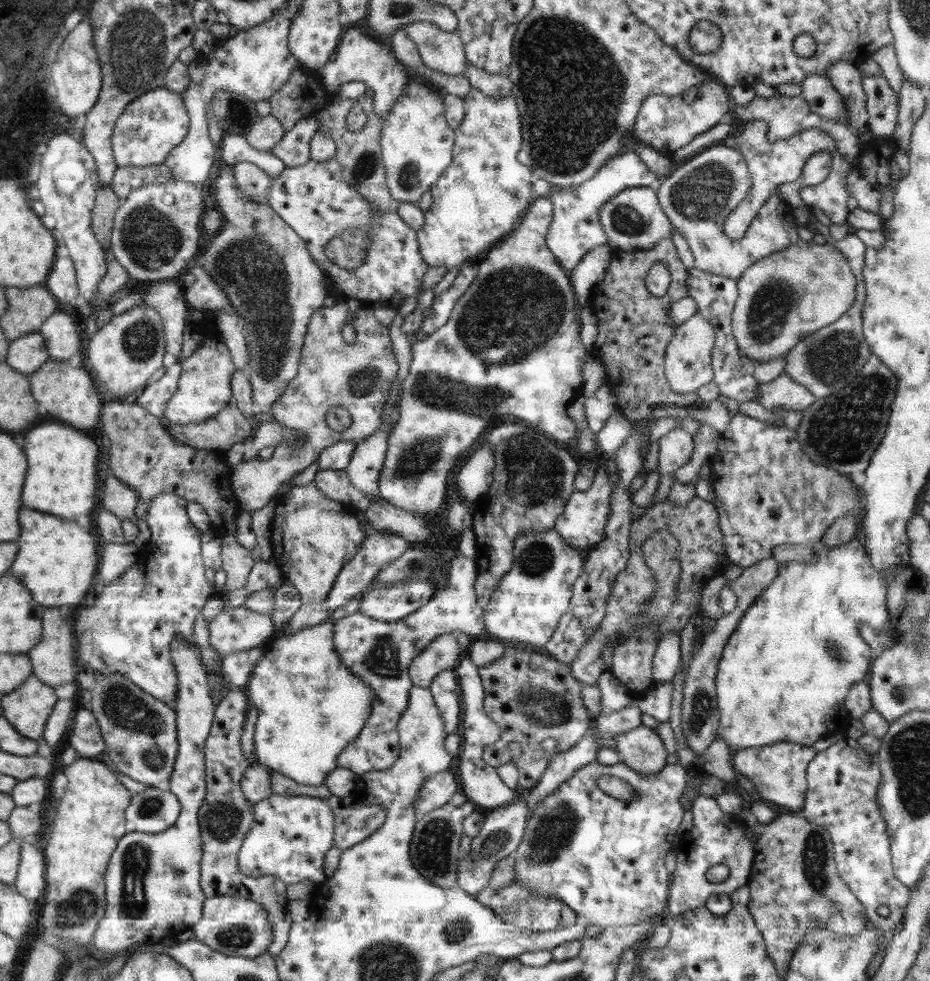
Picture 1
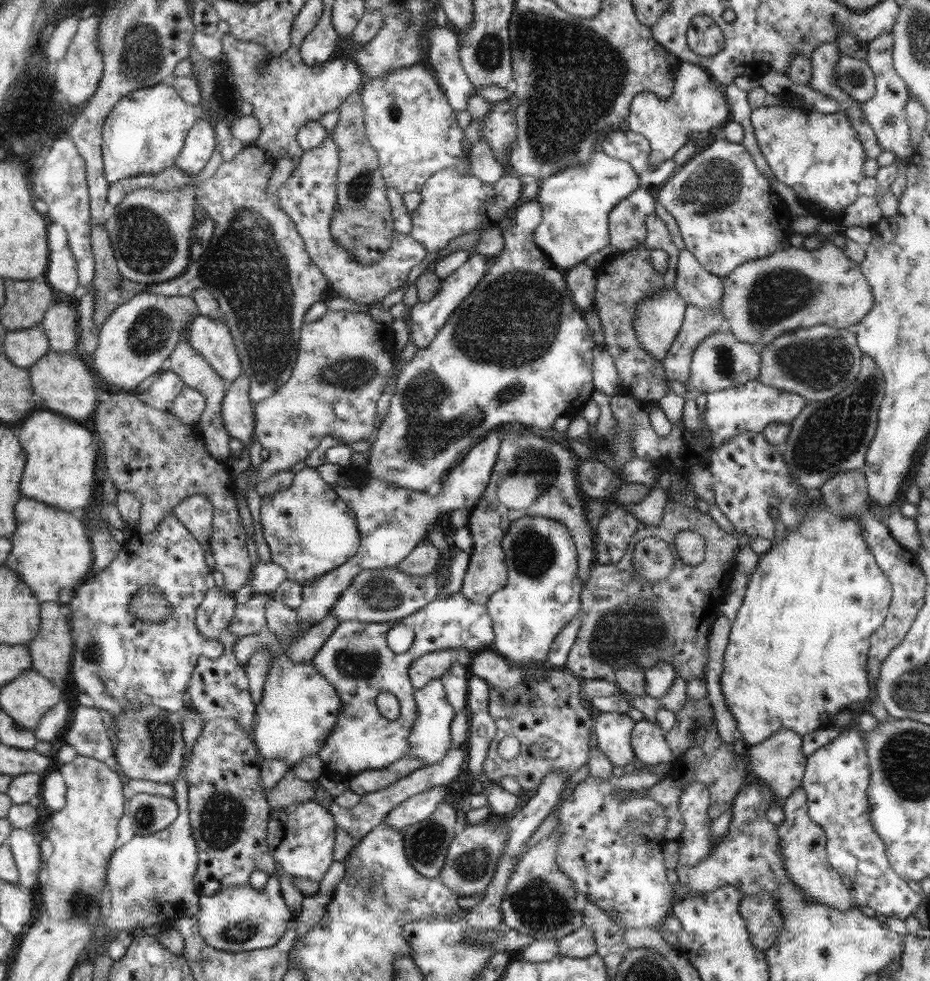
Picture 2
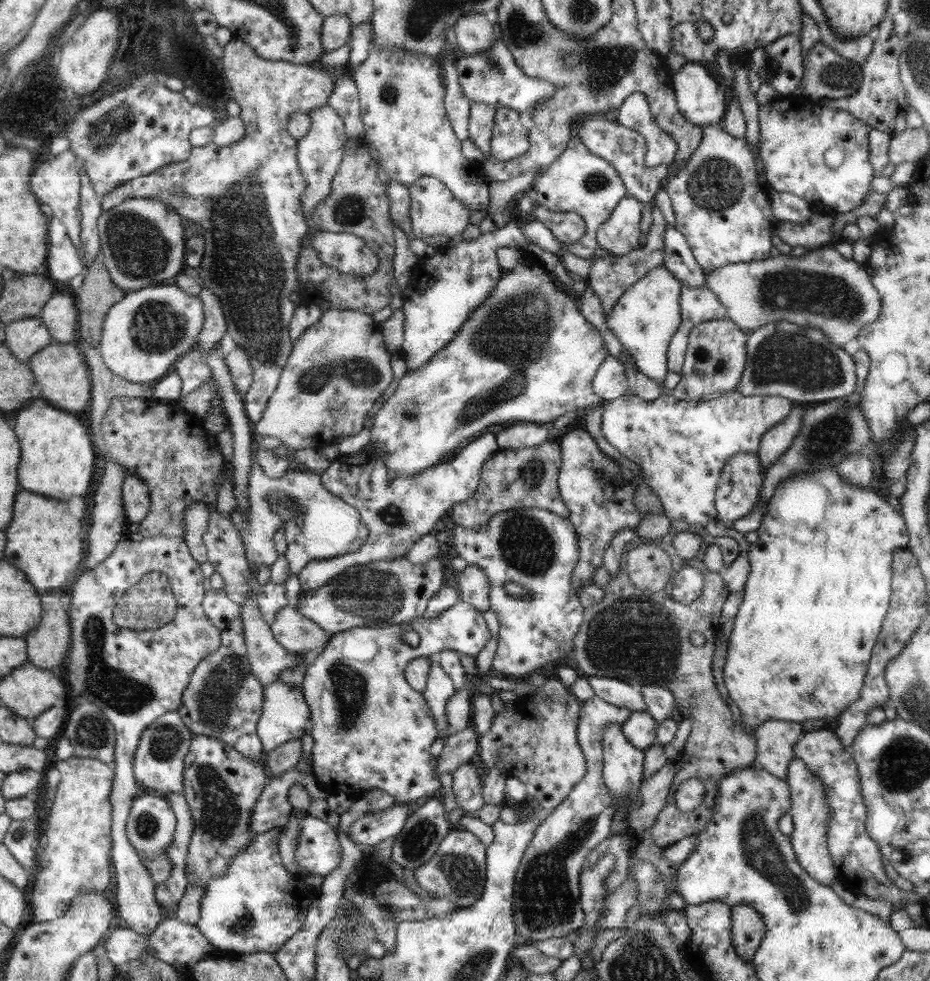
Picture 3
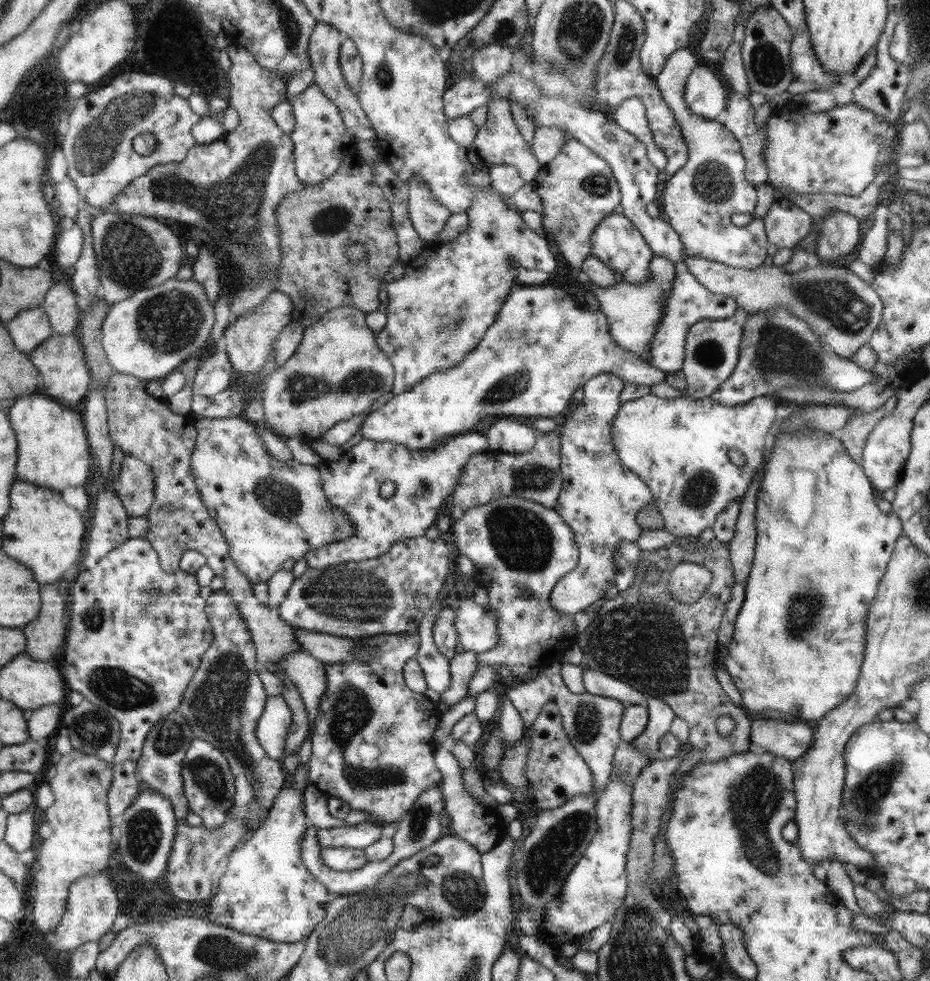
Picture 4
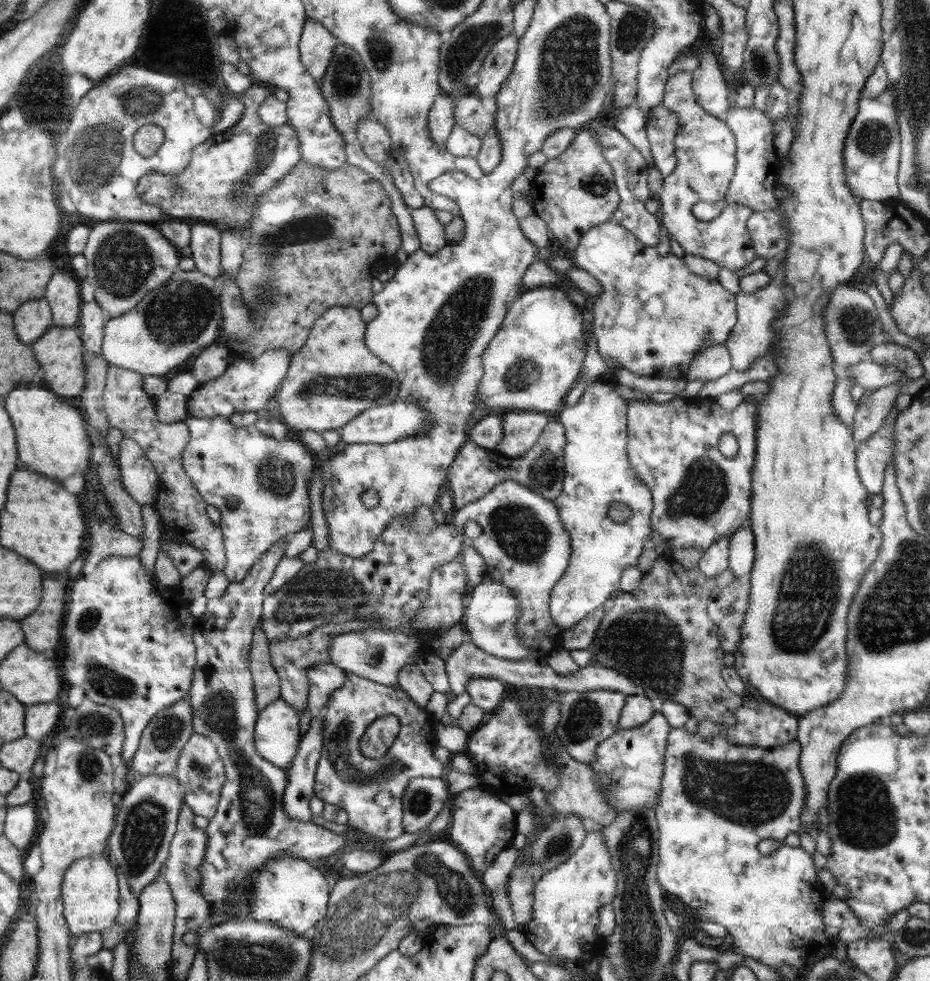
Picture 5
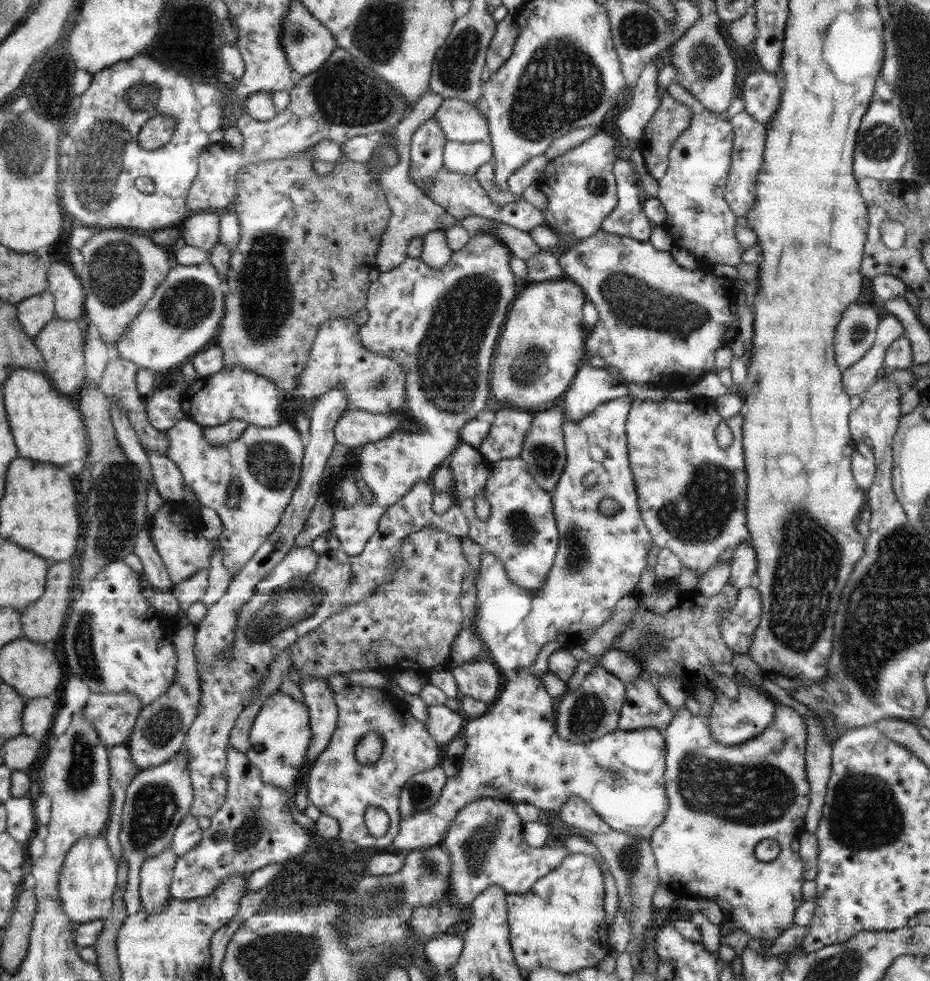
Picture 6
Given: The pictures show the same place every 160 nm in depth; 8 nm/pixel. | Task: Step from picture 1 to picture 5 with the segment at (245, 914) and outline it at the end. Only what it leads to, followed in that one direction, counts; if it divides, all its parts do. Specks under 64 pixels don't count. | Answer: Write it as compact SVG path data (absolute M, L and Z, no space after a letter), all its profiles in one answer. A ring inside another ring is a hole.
M312 719L310 728L303 735L299 747L287 771L288 783L282 797L282 808L290 820L311 822L309 808L314 797L315 772L323 747L323 722ZM282 853L265 862L255 870L255 874L252 887L254 905L247 916L254 920L274 922L276 926L295 932L301 937L309 936L310 931L327 912L331 888L325 875L309 860L300 859L289 853Z

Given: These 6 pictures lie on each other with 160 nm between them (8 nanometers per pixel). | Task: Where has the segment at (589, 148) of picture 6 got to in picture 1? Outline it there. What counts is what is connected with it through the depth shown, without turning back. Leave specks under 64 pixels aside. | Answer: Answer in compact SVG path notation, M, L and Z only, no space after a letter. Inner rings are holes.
M632 151L610 157L591 179L575 187L567 189L553 185L548 196L553 204L553 217L546 233L546 246L569 274L592 248L607 244L608 237L600 224L599 212L613 196L632 187L648 187L657 191L661 184L660 176L649 170L638 154Z

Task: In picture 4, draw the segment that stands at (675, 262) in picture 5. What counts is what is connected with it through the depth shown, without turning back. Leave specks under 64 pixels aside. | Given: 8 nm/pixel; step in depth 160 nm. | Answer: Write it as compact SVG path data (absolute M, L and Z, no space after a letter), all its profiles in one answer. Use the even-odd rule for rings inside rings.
M618 210L598 223L598 226L592 231L590 242L590 255L599 258L602 264L615 270L622 283L643 284L651 278L649 268L654 254L642 233L634 228L633 222L630 222L630 219L620 214ZM684 261L675 264L675 279L671 291L668 293L664 319L660 320L660 328L656 330L652 342L650 342L649 356L652 356L653 368L658 368L665 374L677 373L682 369L685 356L685 341L692 325L701 320L724 320L732 317L737 310L736 301L722 294L714 294L696 280L696 277L688 270Z

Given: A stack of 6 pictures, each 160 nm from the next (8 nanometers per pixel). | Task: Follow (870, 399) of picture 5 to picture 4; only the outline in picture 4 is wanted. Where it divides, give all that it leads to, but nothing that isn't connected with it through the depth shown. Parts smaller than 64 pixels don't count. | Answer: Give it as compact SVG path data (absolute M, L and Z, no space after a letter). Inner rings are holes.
M884 408L876 409L871 412L862 411L860 414L853 415L849 422L840 428L840 436L836 439L848 451L848 454L862 466L862 453L865 448L868 436L873 428L878 424L884 414Z

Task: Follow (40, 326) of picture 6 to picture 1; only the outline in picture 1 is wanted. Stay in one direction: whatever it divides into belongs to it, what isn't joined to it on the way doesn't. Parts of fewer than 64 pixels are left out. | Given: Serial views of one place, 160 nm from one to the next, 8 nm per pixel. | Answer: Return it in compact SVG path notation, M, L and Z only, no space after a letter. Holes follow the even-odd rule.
M26 334L9 342L5 364L22 375L30 376L49 360L44 338L39 334Z

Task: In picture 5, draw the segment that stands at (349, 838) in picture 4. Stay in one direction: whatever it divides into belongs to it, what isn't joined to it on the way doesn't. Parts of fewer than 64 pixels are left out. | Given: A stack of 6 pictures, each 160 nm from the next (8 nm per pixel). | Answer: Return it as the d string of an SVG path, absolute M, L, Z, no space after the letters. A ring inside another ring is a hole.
M286 541L269 548L248 571L248 576L240 582L232 582L226 592L217 599L208 599L205 613L197 618L193 630L195 644L194 674L188 700L192 707L193 730L208 737L217 748L225 768L226 782L221 792L215 816L205 828L208 837L208 848L204 854L204 862L199 866L201 896L211 904L221 903L224 898L241 892L250 882L248 878L255 874L255 870L282 853L289 853L304 860L320 860L329 857L342 849L348 840L346 833L332 833L332 831L317 826L314 822L296 822L290 820L282 808L282 797L288 783L287 771L278 768L264 760L254 746L255 724L260 709L257 708L254 683L250 664L250 651L255 628L259 624L265 597L264 589L282 557L285 556Z

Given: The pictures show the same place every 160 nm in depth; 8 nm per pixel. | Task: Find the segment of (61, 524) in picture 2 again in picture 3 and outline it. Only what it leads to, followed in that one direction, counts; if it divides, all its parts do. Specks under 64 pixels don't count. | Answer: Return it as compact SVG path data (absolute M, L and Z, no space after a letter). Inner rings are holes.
M20 490L16 494L12 522L6 528L8 544L3 558L8 564L20 568L28 576L28 582L40 592L50 588L62 590L64 582L68 581L68 572L76 566L80 572L84 566L82 562L86 554L86 542L80 540L80 530L80 520L70 514L67 502Z

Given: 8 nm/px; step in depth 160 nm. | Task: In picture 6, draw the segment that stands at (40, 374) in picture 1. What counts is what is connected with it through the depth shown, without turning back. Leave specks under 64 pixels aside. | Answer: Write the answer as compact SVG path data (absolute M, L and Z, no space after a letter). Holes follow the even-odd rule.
M54 318L33 338L34 344L40 349L44 357L46 366L43 371L44 375L53 383L53 387L61 393L77 395L86 384L83 332L83 322Z

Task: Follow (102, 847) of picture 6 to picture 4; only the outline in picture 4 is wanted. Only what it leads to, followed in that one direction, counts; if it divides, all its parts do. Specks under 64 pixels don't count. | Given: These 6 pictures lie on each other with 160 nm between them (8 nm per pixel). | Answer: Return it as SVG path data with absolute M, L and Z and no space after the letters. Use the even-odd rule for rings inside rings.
M98 873L97 875L86 875L72 881L69 886L69 895L65 914L60 925L54 928L50 934L44 933L48 946L54 952L70 952L84 943L100 940L112 929L114 922L120 914L120 900L112 887L108 874Z

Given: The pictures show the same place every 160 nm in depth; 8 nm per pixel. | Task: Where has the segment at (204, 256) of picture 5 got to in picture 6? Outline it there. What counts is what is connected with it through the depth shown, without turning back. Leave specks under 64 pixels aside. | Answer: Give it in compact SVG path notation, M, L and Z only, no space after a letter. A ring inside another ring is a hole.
M214 211L194 212L180 225L185 244L204 249L208 254L219 242L219 214Z

